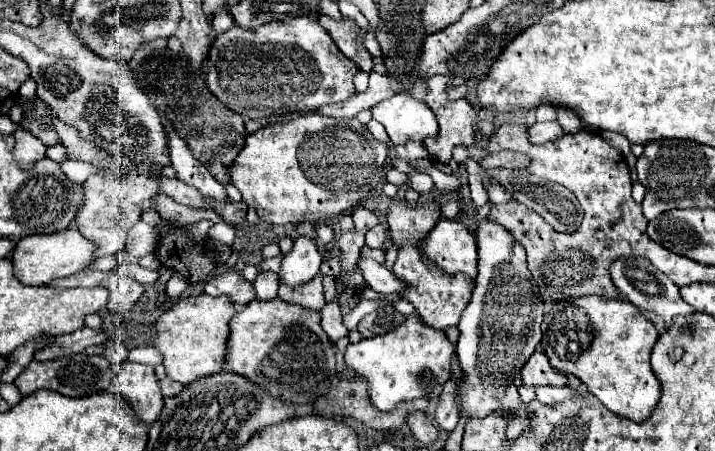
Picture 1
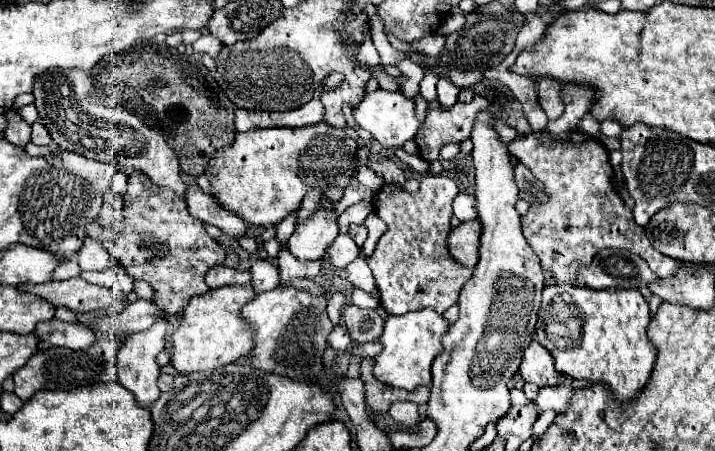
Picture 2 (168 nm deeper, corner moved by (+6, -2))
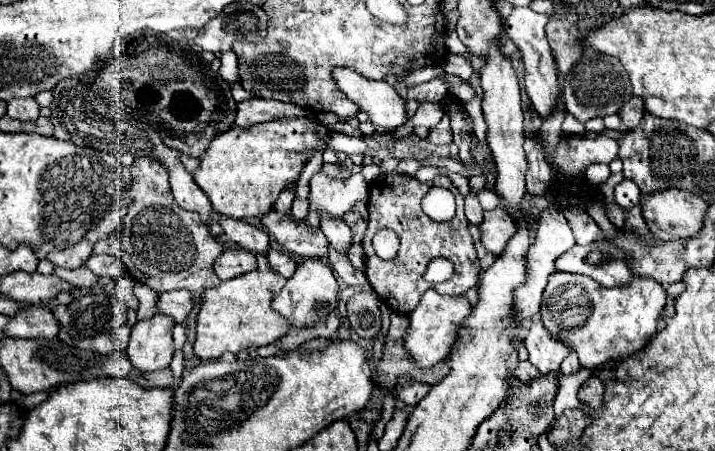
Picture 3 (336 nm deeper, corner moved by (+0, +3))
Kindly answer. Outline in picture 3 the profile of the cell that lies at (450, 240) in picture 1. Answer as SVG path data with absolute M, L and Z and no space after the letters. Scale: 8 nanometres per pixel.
M496 207L492 211L484 211L484 219L478 225L478 229L482 247L492 255L500 255L506 241L514 233L514 221L510 219L510 215L506 215L502 207Z

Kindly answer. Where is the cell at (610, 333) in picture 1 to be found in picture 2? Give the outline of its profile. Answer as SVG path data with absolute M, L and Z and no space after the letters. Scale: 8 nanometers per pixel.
M550 284L542 292L536 338L556 358L556 368L570 378L606 382L620 400L636 396L648 382L656 348L646 336L648 302L638 290L592 290L572 284Z

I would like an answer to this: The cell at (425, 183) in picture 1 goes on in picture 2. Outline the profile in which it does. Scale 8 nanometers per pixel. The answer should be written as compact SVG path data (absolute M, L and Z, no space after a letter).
M384 160L384 162L368 162L368 166L374 170L374 172L380 172L382 174L382 178L390 184L398 184L398 186L404 186L404 182L406 182L406 176L404 176L404 172L392 162L392 160Z

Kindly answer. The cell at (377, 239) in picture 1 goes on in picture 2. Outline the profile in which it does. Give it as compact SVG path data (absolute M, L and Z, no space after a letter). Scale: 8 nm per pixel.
M350 224L350 226L348 226L348 234L352 236L352 240L354 240L358 246L362 246L364 240L366 240L366 226L364 226L364 224Z

